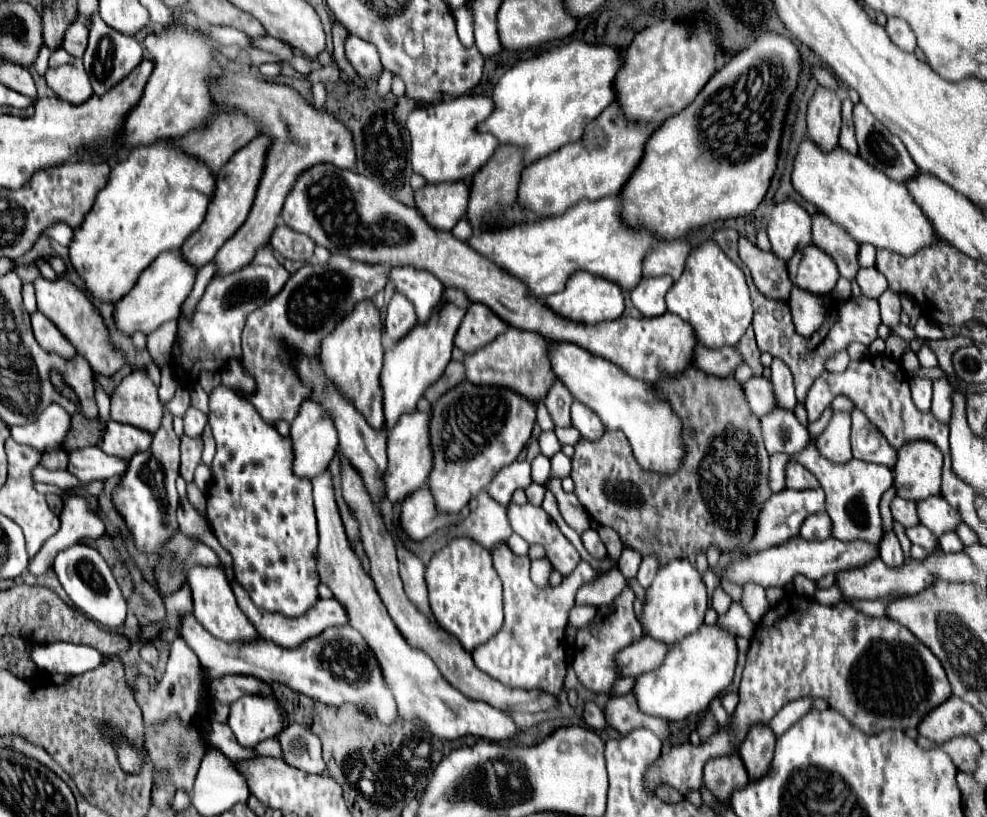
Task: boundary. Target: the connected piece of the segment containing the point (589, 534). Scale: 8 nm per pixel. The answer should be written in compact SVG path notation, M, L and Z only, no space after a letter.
M593 529L585 531L585 533L581 535L581 541L583 541L583 547L587 549L587 553L589 553L589 555L593 555L593 557L599 557L599 559L603 559L603 557L607 555L607 551L605 551L605 545L601 543L601 539L599 539L597 531L593 531Z

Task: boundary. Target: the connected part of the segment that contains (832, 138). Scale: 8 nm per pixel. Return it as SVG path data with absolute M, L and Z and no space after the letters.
M819 87L807 109L809 137L821 151L831 151L839 139L841 101L835 91Z

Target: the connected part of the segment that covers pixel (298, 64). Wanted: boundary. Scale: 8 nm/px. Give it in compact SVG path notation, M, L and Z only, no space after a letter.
M293 57L294 69L298 72L311 72L323 67L318 61L308 61L302 57Z

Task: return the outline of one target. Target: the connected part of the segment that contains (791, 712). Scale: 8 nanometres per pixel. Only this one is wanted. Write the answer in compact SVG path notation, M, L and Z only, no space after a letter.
M799 699L799 701L795 701L795 703L787 703L787 705L779 711L779 715L775 715L775 719L771 719L771 721L767 723L767 727L773 731L775 737L783 735L789 727L793 727L793 725L811 709L811 703L813 703L813 699Z

